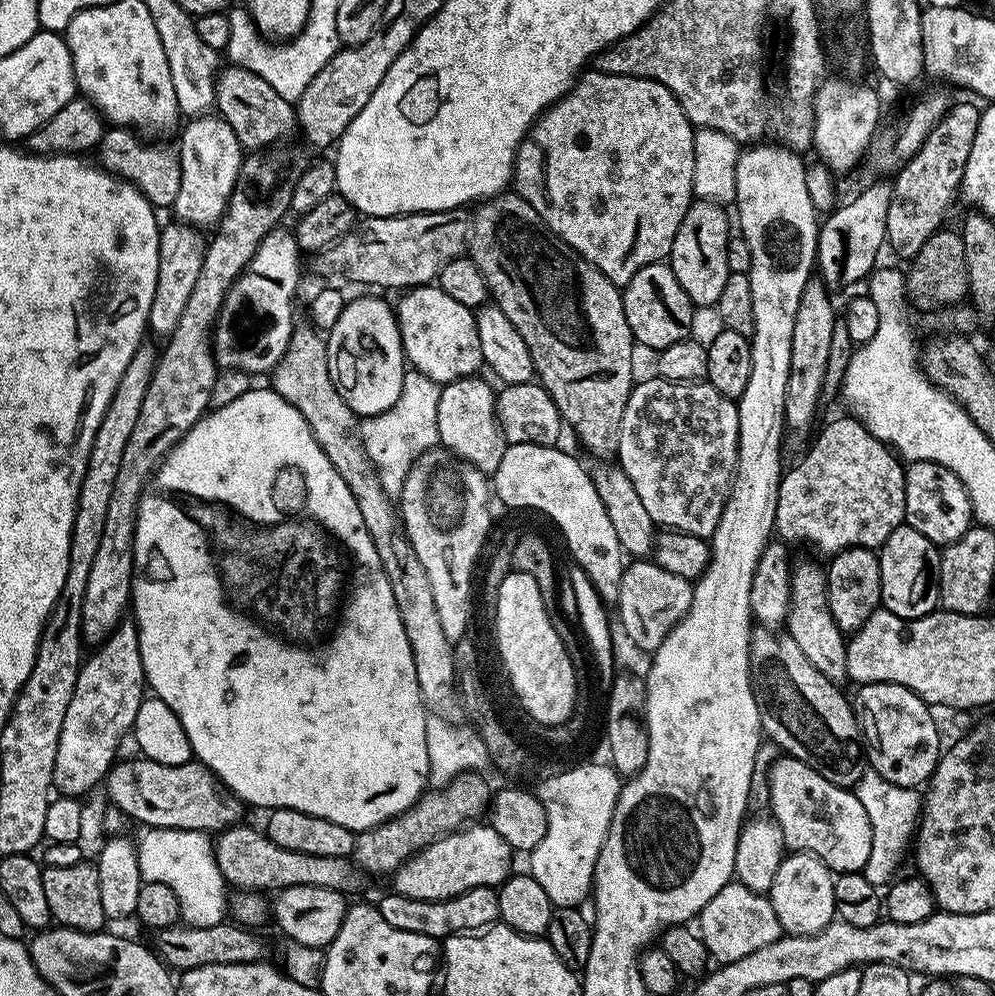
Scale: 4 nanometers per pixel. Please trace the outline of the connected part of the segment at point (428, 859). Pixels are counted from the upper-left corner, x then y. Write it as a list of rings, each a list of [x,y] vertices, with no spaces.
[[[473,822],[455,832],[446,832],[443,836],[437,836],[433,844],[428,844],[421,852],[415,852],[409,857],[406,864],[396,869],[391,877],[395,895],[409,896],[415,900],[448,900],[452,896],[462,894],[466,890],[475,888],[496,888],[513,875],[512,856],[514,850],[498,834],[498,830],[484,822]]]

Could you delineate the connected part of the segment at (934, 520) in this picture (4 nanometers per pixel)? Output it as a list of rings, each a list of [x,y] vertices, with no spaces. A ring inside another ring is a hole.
[[[914,460],[905,467],[904,518],[918,534],[926,534],[937,546],[953,544],[962,534],[973,527],[972,503],[964,484],[949,470],[933,460]]]

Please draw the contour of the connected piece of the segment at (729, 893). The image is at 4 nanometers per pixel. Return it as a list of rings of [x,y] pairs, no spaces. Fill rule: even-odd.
[[[733,880],[724,886],[701,910],[697,919],[698,935],[709,955],[717,963],[740,961],[748,954],[756,953],[783,935],[783,928],[774,914],[771,899],[767,895],[750,891],[740,881]]]

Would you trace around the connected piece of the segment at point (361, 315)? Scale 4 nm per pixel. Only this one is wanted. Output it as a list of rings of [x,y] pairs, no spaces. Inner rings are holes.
[[[368,295],[372,296],[360,296],[357,300],[349,299],[344,305],[338,322],[334,322],[334,326],[326,336],[328,361],[332,367],[334,386],[338,390],[338,394],[342,394],[342,398],[350,406],[350,410],[354,410],[357,417],[360,418],[382,414],[386,410],[390,410],[390,406],[394,406],[394,402],[398,402],[398,394],[402,394],[402,382],[406,371],[406,357],[393,305],[379,300],[376,297],[379,295]]]

